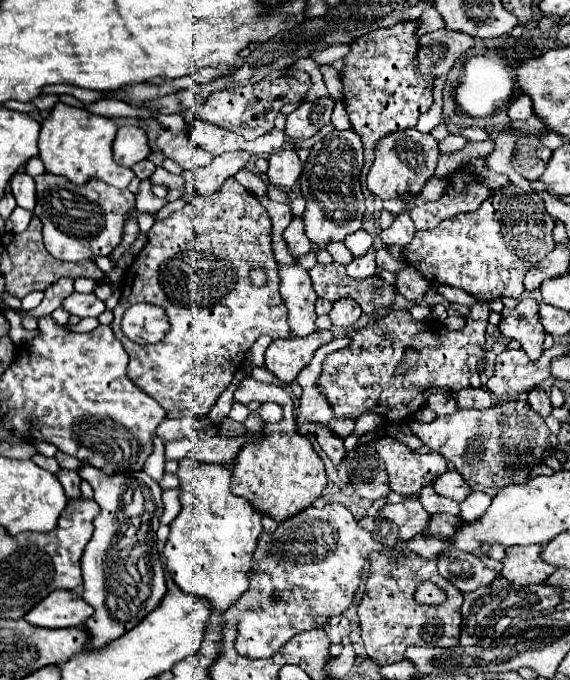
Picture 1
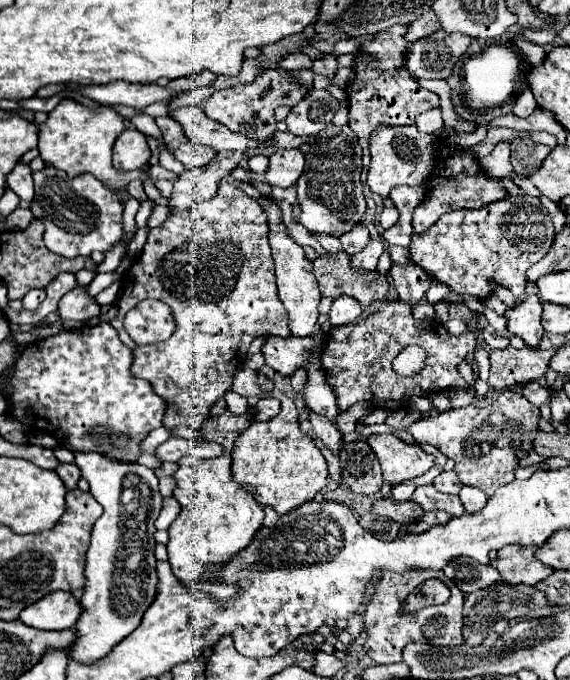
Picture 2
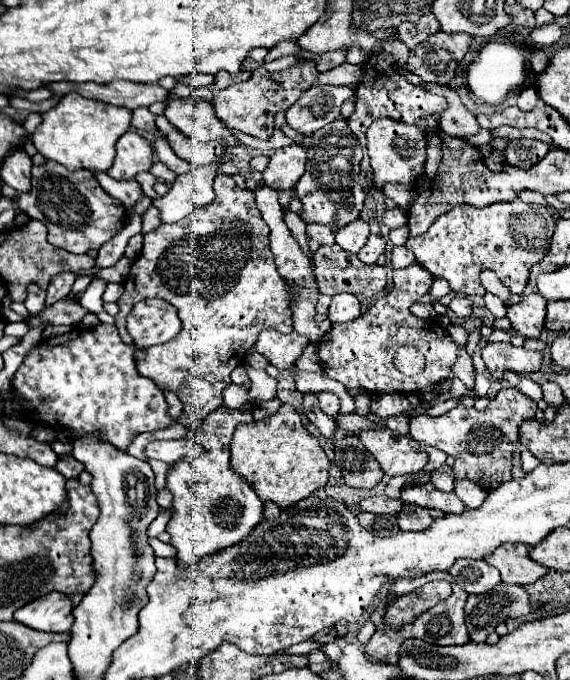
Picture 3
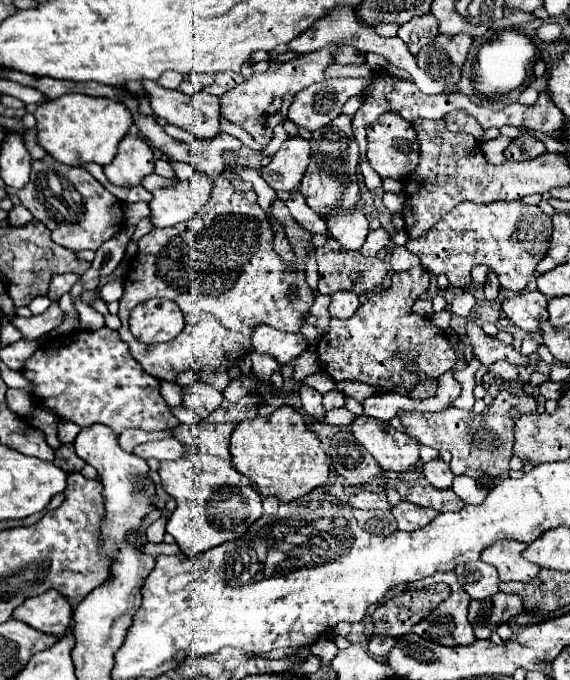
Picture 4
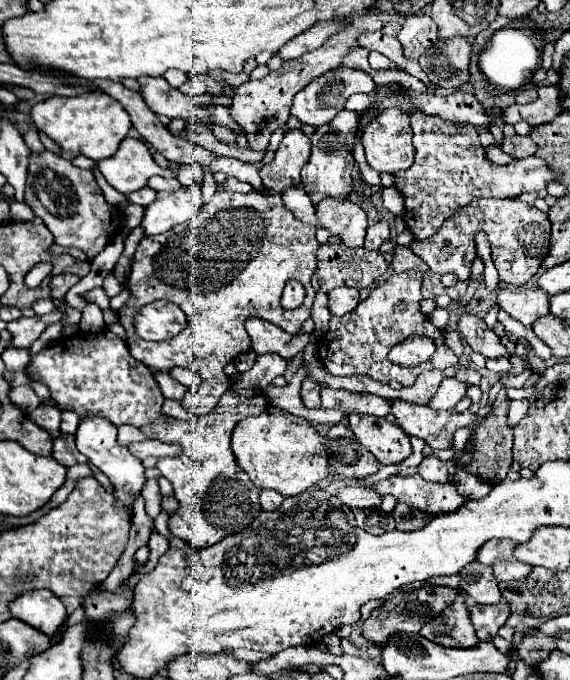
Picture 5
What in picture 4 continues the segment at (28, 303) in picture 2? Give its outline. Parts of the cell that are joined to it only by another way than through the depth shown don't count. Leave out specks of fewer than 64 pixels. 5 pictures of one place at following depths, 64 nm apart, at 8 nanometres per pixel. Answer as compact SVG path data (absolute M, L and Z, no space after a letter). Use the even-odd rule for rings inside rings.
M36 296L36 298L30 302L28 308L32 310L32 314L44 314L50 304L52 304L52 300L50 300L48 296Z

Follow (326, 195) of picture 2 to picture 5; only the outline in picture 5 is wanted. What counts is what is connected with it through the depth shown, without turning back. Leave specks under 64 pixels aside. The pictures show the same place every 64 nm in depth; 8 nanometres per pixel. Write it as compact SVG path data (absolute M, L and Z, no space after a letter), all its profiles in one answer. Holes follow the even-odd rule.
M342 110L334 116L332 122L326 126L318 126L312 140L312 156L308 164L302 168L302 186L310 194L312 202L320 202L324 196L336 196L344 198L352 190L352 168L354 168L354 140L358 132L358 112L352 110Z

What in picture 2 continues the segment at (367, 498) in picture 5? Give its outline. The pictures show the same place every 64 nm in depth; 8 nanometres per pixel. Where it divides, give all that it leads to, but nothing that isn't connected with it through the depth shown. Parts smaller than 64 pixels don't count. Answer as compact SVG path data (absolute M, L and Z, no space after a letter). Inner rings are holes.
M380 498L380 500L372 502L370 508L374 514L388 516L388 518L396 520L398 524L414 522L416 518L422 516L422 510L414 502L398 502L394 498Z

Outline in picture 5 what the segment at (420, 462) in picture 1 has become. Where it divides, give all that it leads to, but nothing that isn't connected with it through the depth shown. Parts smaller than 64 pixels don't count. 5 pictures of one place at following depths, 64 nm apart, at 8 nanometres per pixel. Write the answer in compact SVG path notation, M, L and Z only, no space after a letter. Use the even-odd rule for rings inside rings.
M354 412L348 416L348 426L382 464L396 464L412 454L408 434L386 418Z

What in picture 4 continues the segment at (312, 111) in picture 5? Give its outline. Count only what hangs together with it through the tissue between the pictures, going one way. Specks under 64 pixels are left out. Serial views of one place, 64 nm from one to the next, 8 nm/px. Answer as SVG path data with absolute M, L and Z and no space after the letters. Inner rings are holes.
M330 78L296 94L288 118L308 130L318 130L334 120L350 96L362 94L372 78Z

